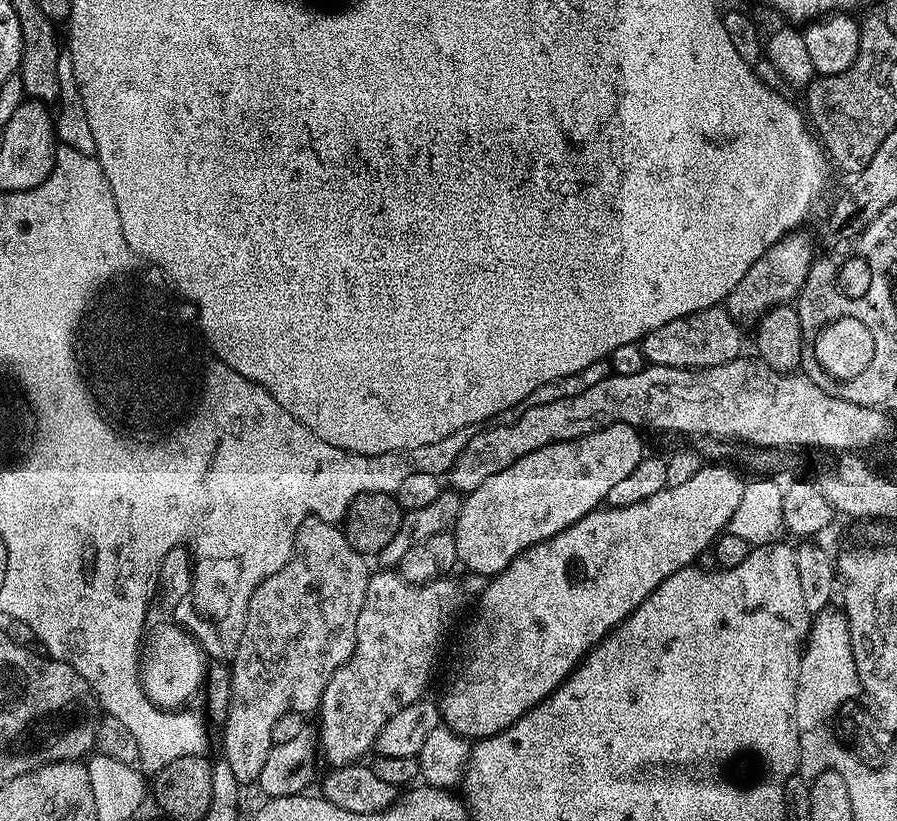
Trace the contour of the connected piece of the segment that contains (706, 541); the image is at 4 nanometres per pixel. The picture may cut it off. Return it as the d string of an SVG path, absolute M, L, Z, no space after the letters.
M712 462L707 466L701 466L694 478L689 478L678 486L665 486L659 488L650 498L642 502L634 502L630 506L613 508L601 506L595 512L588 512L580 520L575 520L568 527L563 528L558 534L554 534L548 540L539 540L531 544L515 556L512 561L487 581L484 593L480 596L480 609L476 612L476 625L472 628L472 641L468 644L468 661L460 668L460 673L452 680L452 685L444 692L444 697L438 700L438 711L443 723L465 738L483 738L498 734L504 728L514 723L518 717L535 708L545 696L548 696L565 679L566 669L575 665L593 646L600 643L620 621L635 610L640 603L649 596L657 586L670 574L674 574L680 568L687 568L693 563L692 560L700 551L707 549L727 529L732 515L739 508L740 501L745 497L746 480L743 480L732 468L727 468L727 463Z

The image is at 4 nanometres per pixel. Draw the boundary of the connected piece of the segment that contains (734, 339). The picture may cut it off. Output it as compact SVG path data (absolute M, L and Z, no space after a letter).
M720 306L705 308L689 316L672 319L645 335L640 342L641 352L651 365L666 365L667 368L711 368L714 365L727 364L741 355L742 332L737 324L739 323L727 309Z

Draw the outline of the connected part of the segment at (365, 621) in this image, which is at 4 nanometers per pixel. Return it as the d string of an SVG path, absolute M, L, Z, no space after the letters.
M399 571L376 572L368 577L368 589L362 602L360 617L356 623L356 645L352 656L330 678L320 699L318 717L318 748L329 760L329 765L355 764L369 751L373 751L376 735L383 730L386 722L403 708L409 708L421 699L432 680L440 647L444 644L444 623L456 612L460 604L460 592L452 584L421 587L411 584Z

